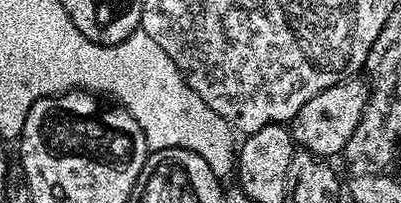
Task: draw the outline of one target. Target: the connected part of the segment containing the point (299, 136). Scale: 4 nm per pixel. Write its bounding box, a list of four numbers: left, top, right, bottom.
[292,78,368,158]

